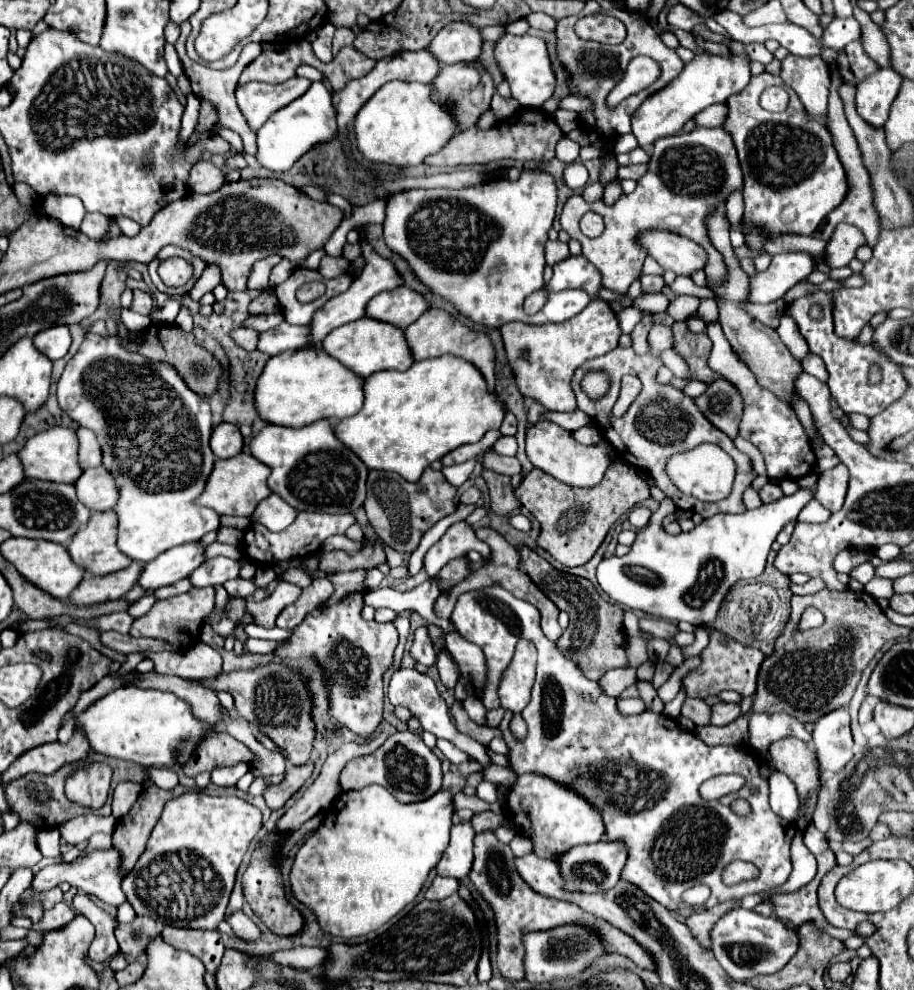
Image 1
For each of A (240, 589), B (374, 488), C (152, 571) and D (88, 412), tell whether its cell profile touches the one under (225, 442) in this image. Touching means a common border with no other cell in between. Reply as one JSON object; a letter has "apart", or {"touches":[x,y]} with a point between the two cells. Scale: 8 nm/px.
{"A":"apart","B":"apart","C":"apart","D":{"touches":[209,444]}}

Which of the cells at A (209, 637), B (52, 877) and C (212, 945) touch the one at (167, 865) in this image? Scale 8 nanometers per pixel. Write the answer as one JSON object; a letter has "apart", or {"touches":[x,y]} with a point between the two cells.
{"A":"apart","B":{"touches":[121,888]},"C":{"touches":[191,928]}}

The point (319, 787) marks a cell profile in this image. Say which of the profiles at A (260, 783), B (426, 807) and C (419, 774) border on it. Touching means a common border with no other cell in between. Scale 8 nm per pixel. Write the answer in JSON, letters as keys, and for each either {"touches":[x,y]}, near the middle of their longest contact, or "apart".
{"A":"apart","B":{"touches":[332,803]},"C":{"touches":[358,757]}}

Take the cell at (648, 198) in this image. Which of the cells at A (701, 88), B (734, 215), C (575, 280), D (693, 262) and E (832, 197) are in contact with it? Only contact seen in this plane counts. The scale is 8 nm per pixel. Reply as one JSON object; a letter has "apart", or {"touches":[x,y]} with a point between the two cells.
{"A":{"touches":[665,136]},"B":{"touches":[732,192]},"C":{"touches":[594,266]},"D":{"touches":[676,234]},"E":{"touches":[737,154]}}

